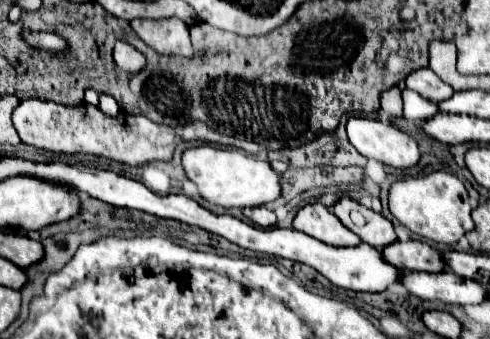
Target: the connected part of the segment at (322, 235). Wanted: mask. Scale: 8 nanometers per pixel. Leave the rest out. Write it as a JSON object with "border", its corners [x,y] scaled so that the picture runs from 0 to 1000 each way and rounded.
{"border":[[[659,602],[618,608],[598,649],[598,673],[676,726],[729,726],[737,714],[733,696],[704,673],[696,649]]]}

